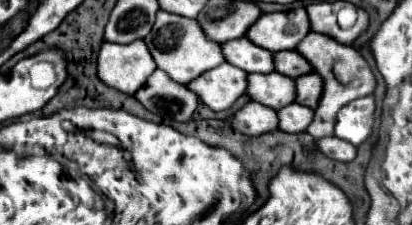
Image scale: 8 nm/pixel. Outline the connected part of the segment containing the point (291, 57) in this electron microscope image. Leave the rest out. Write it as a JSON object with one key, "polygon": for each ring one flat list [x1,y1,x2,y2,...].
{"polygon":[[285,50,275,54,275,68,277,72,289,76,289,78,299,78,303,74,311,74,313,66,307,64,307,58,303,58,297,50]]}

